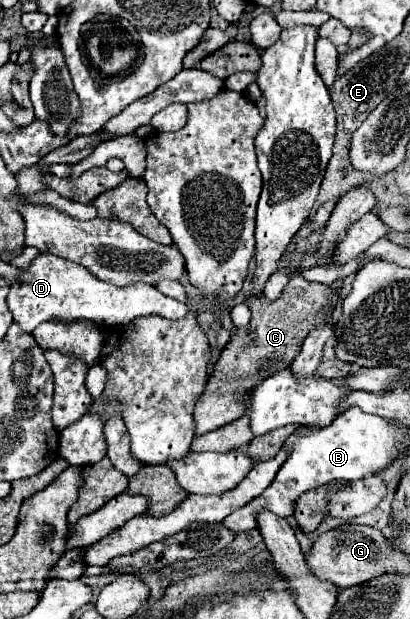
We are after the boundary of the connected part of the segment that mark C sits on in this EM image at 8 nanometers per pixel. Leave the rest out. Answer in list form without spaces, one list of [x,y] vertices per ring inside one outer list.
[[[299,274],[291,276],[283,294],[275,302],[269,302],[265,296],[249,298],[249,326],[235,330],[215,364],[213,376],[209,378],[203,396],[195,404],[197,436],[241,418],[247,410],[247,394],[263,380],[263,376],[271,376],[271,372],[275,374],[291,366],[309,330],[321,322],[321,316],[327,316],[327,304],[335,304],[337,300],[339,296],[331,288],[331,284],[313,284]]]

